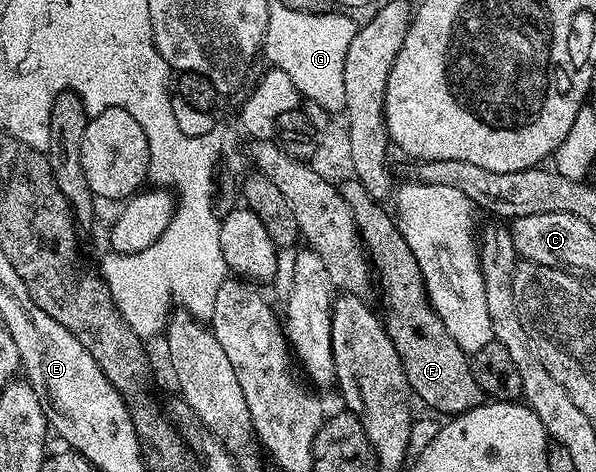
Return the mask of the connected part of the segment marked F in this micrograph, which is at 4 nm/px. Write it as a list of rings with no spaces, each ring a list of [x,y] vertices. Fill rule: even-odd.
[[[348,179],[341,185],[341,192],[363,239],[366,256],[377,274],[377,289],[379,285],[383,292],[382,312],[385,314],[387,334],[393,347],[397,347],[412,394],[418,400],[420,397],[429,408],[436,409],[431,410],[436,414],[458,415],[484,404],[485,394],[477,379],[473,379],[468,354],[453,343],[453,335],[445,331],[437,311],[427,300],[421,267],[413,251],[409,251],[409,243],[405,243],[396,218],[375,202],[360,181]]]

